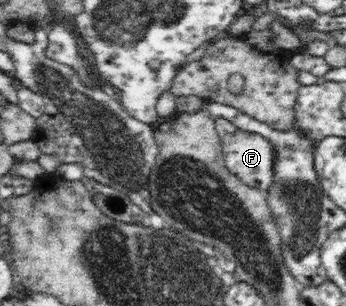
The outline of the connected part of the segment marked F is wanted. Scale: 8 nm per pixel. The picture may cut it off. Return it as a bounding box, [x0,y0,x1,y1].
[214,117,273,191]

